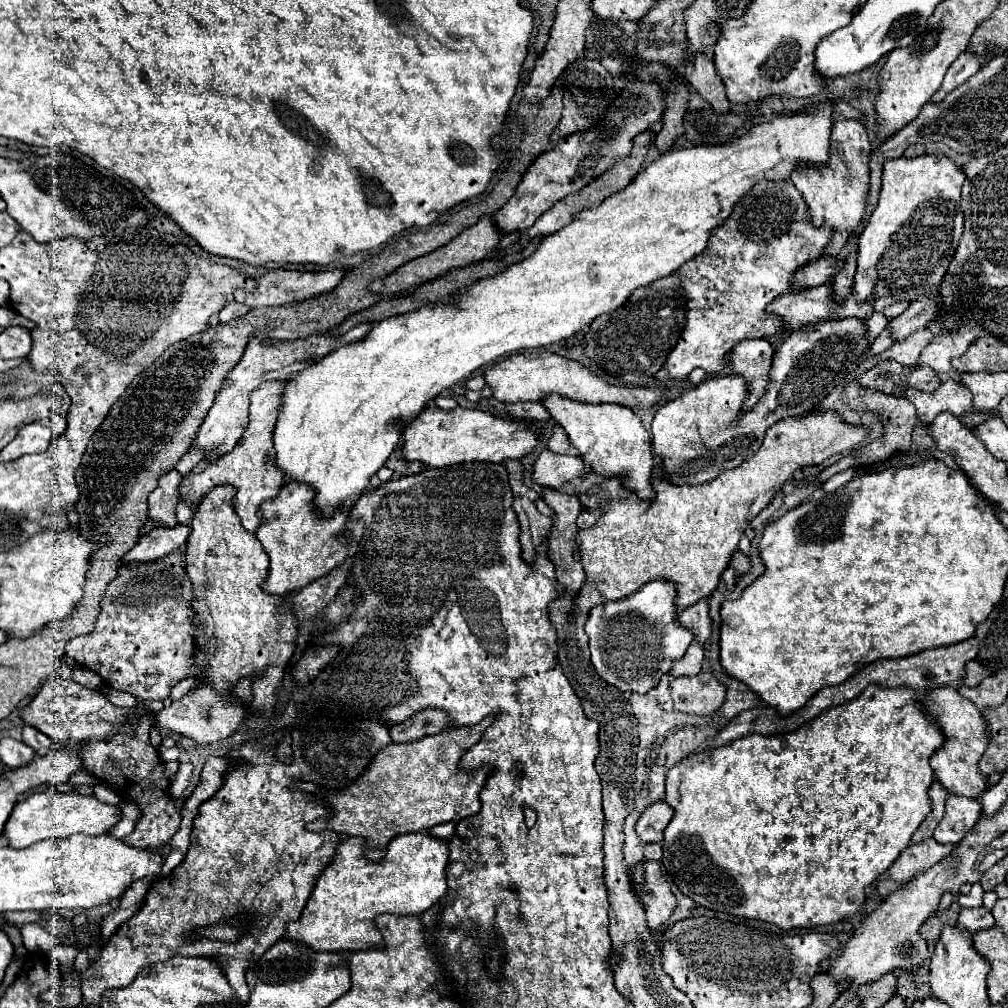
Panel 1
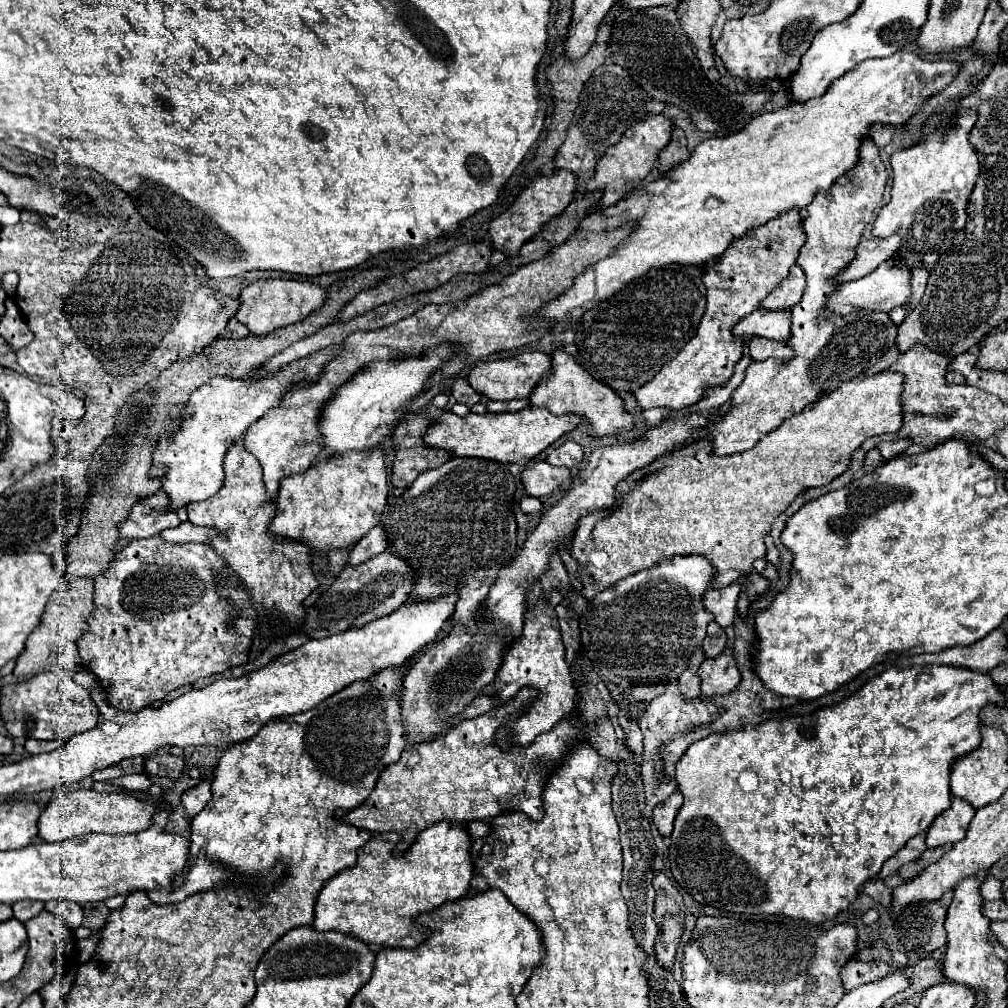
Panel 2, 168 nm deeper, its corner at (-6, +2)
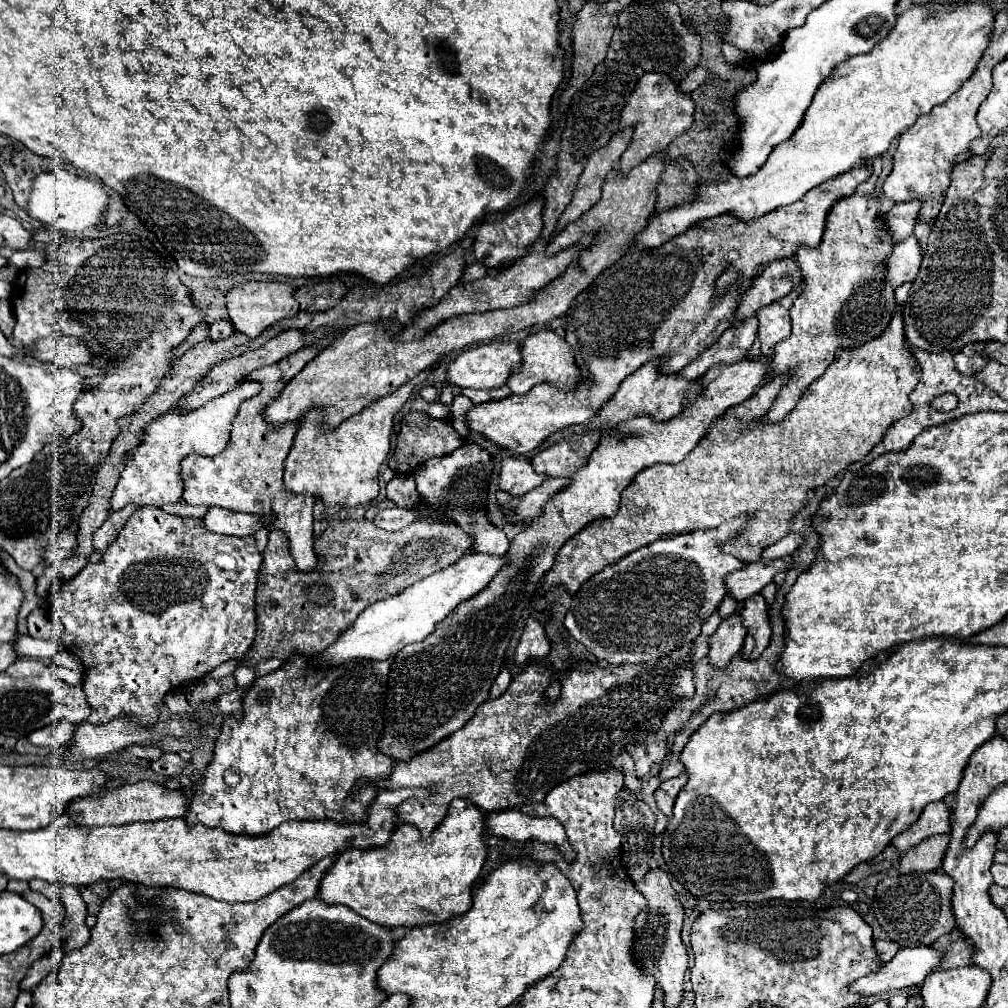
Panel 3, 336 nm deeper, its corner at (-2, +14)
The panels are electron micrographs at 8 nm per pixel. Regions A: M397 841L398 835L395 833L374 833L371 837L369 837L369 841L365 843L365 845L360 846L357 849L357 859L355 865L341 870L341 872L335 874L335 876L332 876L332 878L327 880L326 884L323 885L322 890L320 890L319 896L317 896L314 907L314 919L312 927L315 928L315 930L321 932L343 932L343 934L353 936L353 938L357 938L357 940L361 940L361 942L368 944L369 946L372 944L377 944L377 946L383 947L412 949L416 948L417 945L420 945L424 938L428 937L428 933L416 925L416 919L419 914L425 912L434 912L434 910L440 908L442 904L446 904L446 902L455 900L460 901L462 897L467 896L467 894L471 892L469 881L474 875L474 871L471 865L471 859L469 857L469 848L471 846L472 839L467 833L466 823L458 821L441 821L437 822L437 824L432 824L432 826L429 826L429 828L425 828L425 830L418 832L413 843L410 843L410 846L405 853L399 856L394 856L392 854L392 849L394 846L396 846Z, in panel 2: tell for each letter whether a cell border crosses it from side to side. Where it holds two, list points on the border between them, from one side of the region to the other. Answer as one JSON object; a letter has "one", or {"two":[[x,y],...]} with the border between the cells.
{"A":"one"}

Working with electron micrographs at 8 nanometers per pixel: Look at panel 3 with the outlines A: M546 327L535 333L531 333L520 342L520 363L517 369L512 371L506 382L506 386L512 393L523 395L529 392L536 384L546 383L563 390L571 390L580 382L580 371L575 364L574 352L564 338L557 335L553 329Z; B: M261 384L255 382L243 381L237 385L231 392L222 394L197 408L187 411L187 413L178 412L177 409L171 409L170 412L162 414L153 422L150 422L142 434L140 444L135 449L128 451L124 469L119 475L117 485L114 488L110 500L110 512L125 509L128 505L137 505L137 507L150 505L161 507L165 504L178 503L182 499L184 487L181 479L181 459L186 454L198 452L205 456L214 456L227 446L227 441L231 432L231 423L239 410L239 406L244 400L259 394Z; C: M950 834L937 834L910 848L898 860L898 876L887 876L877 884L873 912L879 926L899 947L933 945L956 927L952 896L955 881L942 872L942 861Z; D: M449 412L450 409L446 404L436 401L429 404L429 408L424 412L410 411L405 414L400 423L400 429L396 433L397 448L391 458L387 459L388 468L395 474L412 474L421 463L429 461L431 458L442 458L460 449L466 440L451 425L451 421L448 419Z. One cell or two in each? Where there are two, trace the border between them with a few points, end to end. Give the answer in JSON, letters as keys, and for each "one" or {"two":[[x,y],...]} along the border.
{"A":"one","B":"one","C":{"two":[[940,870],[920,872],[900,873]]},"D":{"two":[[423,413],[431,418],[447,419]]}}

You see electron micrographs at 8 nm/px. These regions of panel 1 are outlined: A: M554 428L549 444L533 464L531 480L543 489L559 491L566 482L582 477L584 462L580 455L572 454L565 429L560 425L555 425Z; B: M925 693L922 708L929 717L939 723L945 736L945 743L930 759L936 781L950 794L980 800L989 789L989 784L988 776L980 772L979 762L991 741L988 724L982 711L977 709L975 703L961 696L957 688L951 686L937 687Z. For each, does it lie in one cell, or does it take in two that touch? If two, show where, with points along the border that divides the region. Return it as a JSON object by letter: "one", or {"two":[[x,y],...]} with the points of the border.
{"A":{"two":[[546,448],[559,454],[571,454]]},"B":"one"}

